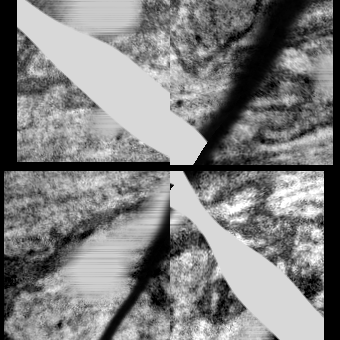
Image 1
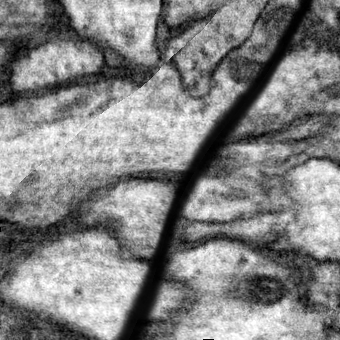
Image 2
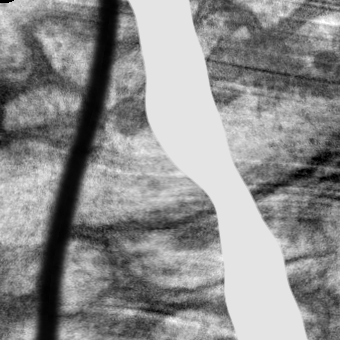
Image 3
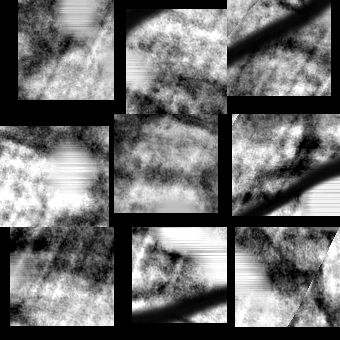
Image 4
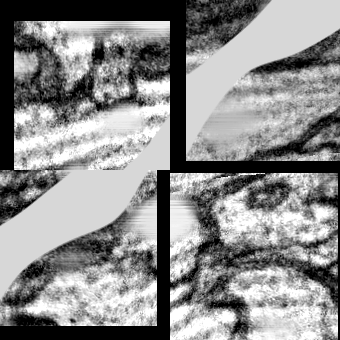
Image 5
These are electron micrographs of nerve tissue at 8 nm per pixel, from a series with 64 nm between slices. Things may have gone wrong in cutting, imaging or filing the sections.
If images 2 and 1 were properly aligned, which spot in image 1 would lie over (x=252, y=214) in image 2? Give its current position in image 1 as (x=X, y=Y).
(x=234, y=192)

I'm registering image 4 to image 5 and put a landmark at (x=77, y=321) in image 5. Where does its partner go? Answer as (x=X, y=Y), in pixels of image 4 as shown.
(x=40, y=206)

